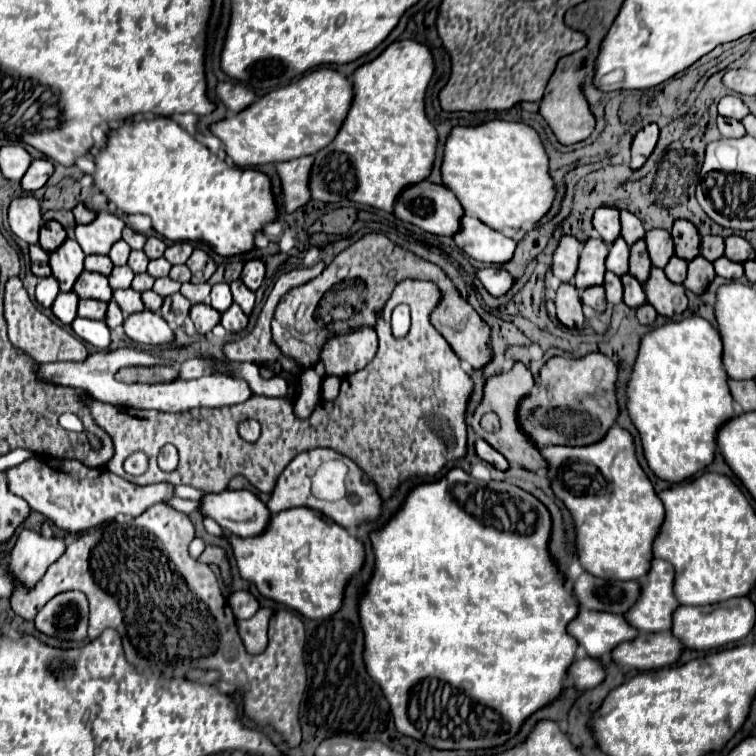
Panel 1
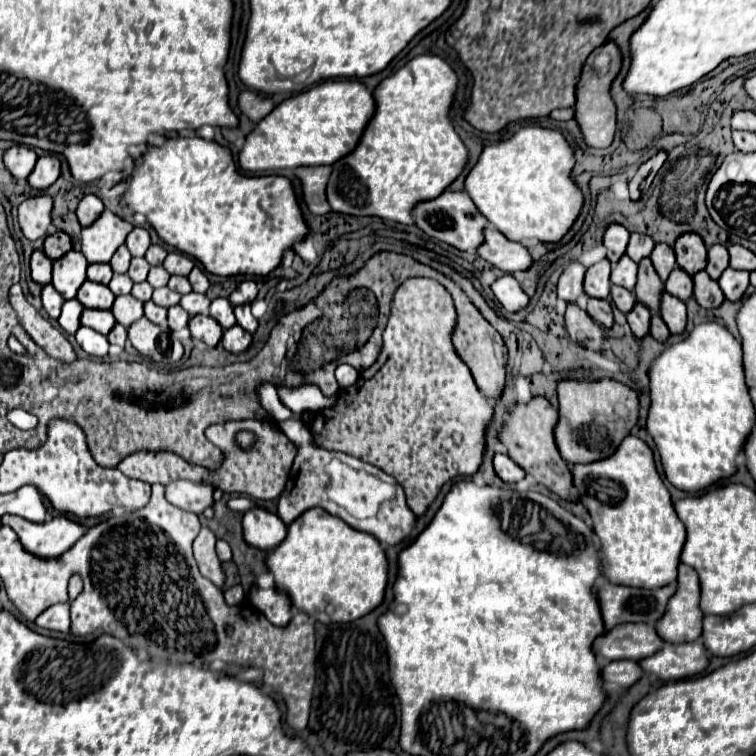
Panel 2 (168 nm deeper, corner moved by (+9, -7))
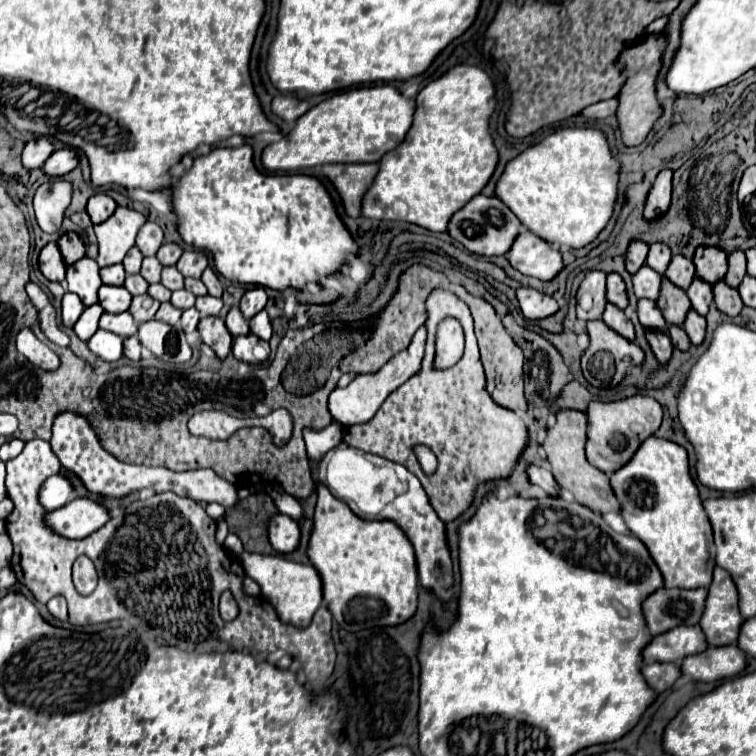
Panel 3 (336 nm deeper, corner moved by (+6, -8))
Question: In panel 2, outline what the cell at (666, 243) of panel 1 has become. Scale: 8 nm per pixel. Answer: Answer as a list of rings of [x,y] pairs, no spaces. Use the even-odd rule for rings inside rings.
[[[658,243],[656,249],[654,249],[654,255],[650,255],[652,263],[654,263],[654,269],[658,271],[660,279],[666,281],[670,271],[676,267],[676,255],[674,255],[674,249],[666,243]]]

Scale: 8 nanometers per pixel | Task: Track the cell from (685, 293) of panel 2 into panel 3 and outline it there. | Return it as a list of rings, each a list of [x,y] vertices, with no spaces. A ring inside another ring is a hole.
[[[693,278],[693,284],[689,284],[689,288],[685,290],[685,294],[691,300],[691,308],[695,312],[699,312],[701,316],[707,314],[709,304],[713,302],[713,294],[711,294],[711,286],[699,278]]]

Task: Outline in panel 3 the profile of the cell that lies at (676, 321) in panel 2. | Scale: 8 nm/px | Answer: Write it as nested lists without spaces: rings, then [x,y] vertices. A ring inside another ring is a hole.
[[[689,310],[687,312],[687,318],[683,322],[683,330],[687,332],[691,344],[701,344],[703,338],[705,338],[705,318],[699,316],[695,310]]]

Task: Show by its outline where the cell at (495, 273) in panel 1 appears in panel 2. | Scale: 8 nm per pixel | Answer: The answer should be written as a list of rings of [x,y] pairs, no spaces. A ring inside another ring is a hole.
[[[504,275],[500,277],[494,285],[492,285],[494,295],[498,297],[498,301],[502,303],[502,307],[510,313],[516,313],[524,307],[528,307],[530,297],[524,293],[524,289],[520,287],[520,283],[512,277],[512,275]]]

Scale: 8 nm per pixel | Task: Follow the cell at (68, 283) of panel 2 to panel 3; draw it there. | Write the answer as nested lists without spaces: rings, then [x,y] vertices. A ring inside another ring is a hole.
[[[83,256],[81,260],[77,260],[77,264],[67,266],[65,282],[67,282],[67,290],[75,292],[85,306],[97,302],[97,290],[101,286],[101,278],[95,260]]]

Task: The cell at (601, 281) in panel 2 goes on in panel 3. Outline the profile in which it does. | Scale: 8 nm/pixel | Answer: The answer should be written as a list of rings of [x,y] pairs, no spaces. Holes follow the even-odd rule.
[[[609,272],[607,274],[607,300],[615,304],[617,308],[627,306],[627,294],[625,294],[625,282],[619,274]]]

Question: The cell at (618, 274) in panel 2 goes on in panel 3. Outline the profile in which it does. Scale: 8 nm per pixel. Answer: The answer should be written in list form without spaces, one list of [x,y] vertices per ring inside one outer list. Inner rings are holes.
[[[641,266],[641,270],[637,270],[635,274],[631,274],[631,282],[633,282],[635,296],[637,298],[657,300],[661,278],[663,278],[663,274],[653,272],[649,266]]]

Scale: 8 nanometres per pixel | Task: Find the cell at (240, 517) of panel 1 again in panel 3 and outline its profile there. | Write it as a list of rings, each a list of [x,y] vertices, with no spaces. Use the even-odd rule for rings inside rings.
[[[285,514],[271,516],[271,520],[267,524],[267,534],[269,534],[271,546],[281,554],[293,552],[299,544],[299,538],[301,538],[297,522]]]

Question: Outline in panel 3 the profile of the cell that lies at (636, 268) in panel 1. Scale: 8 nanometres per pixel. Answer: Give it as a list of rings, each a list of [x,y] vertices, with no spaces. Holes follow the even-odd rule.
[[[665,278],[665,284],[661,284],[661,296],[657,298],[657,308],[661,308],[661,314],[669,324],[681,326],[691,304],[685,292]]]

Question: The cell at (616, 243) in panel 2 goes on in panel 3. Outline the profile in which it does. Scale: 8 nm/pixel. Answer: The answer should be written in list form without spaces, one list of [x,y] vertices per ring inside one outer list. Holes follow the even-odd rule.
[[[631,240],[627,246],[627,254],[625,254],[625,268],[629,274],[637,272],[643,264],[645,264],[645,256],[647,256],[647,244],[641,240]]]

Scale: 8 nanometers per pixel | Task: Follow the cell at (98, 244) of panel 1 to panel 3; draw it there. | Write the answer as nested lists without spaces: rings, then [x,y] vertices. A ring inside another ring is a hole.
[[[119,206],[105,222],[95,226],[95,236],[97,236],[97,264],[101,268],[119,264],[127,250],[135,244],[135,236],[139,228],[147,222],[147,218],[131,208]]]

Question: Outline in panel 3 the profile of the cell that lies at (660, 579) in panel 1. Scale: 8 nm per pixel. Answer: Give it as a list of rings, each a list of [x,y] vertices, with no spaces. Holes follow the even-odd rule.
[[[713,568],[713,580],[707,588],[705,612],[699,628],[705,634],[707,646],[727,646],[737,640],[743,618],[737,608],[737,590],[731,576],[723,568]]]

